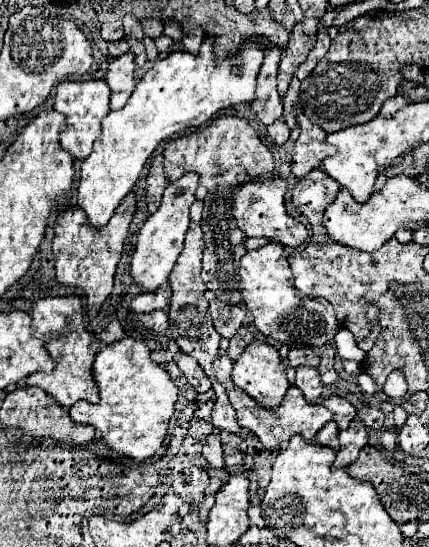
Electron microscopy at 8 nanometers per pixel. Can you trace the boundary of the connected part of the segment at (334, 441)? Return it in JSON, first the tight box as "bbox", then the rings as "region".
{"bbox":[315,421,339,451],"region":[[[329,421],[317,435],[315,435],[315,443],[317,445],[323,445],[323,447],[331,447],[333,451],[337,451],[339,449],[339,439],[337,439],[337,433],[339,433],[339,429],[337,429],[337,425],[333,423],[333,421]]]}

